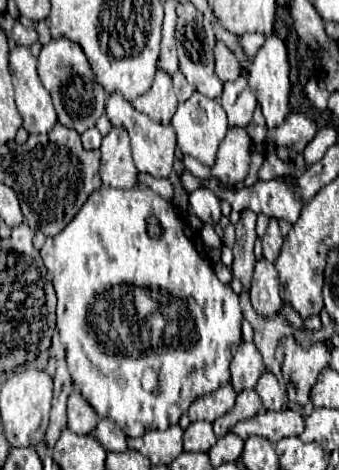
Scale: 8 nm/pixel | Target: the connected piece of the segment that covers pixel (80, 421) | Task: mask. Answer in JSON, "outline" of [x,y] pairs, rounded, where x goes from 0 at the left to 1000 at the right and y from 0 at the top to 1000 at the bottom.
{"outline":[[[215,834],[198,860],[198,906],[233,923],[268,923],[280,915],[280,902],[286,877],[268,868],[268,860],[257,860],[257,851],[245,851],[233,834]]]}

